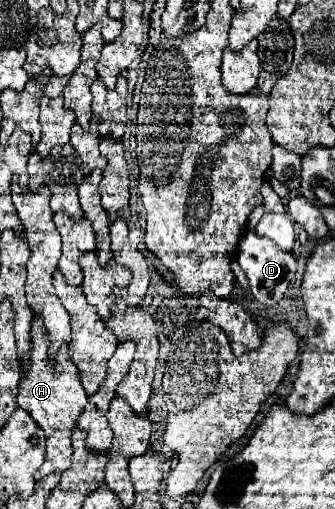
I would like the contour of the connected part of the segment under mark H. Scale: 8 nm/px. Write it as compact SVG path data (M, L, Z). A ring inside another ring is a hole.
M34 316L30 336L32 336L32 352L30 352L28 364L22 366L22 378L18 384L16 400L18 400L18 406L24 408L46 434L46 460L36 472L36 480L40 480L42 476L48 476L52 472L64 472L70 468L70 458L74 452L70 434L76 426L80 412L88 402L88 394L82 388L74 362L68 358L68 346L62 344L58 354L52 358L52 362L48 362L50 340L48 340L48 334L44 332L44 322L40 320L40 316Z

